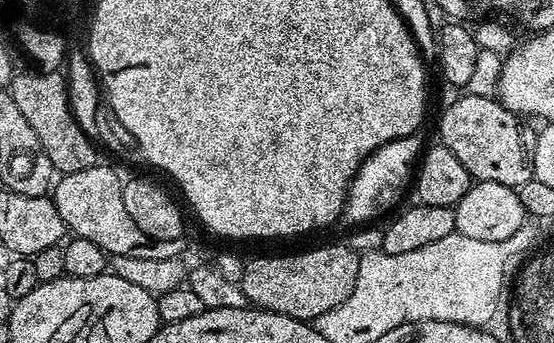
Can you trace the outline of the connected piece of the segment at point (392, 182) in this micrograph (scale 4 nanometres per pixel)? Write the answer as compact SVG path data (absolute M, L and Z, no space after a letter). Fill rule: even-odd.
M420 135L404 136L375 151L361 164L345 195L342 223L363 226L391 209L402 196L408 182L412 181L416 165L424 149Z

